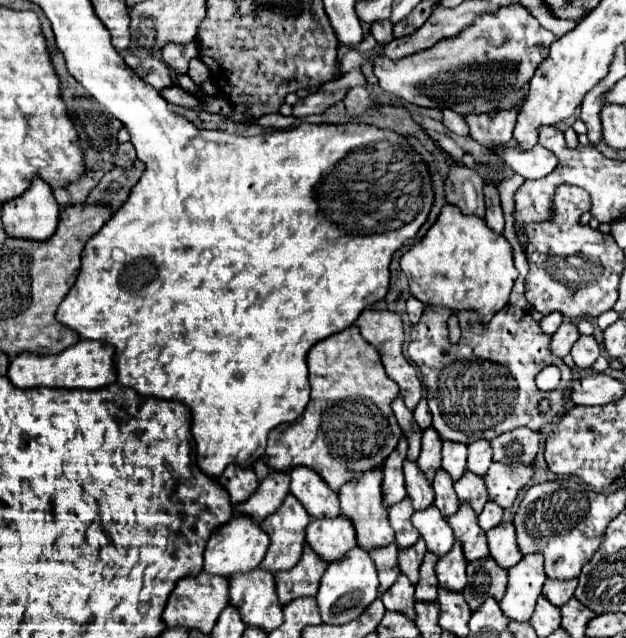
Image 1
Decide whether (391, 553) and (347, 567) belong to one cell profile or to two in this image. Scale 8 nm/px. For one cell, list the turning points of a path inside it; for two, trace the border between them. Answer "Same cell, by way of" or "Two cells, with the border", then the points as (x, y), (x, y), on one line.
Two cells, with the border (369, 553), (370, 558), (374, 561), (375, 571), (377, 571), (378, 573), (378, 598)

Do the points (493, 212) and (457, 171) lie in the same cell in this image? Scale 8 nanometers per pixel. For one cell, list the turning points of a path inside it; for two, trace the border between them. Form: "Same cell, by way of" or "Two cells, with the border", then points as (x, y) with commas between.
Two cells, with the border (485, 183), (485, 219)

